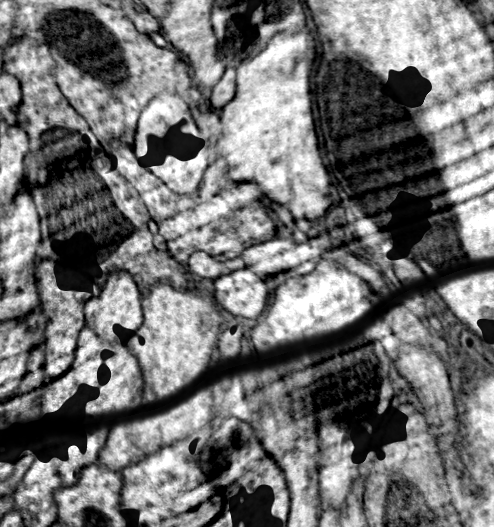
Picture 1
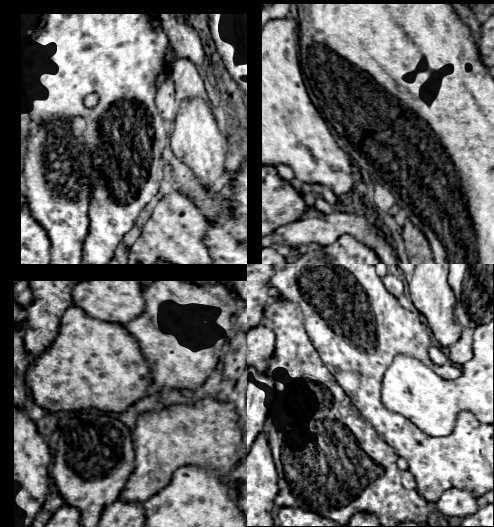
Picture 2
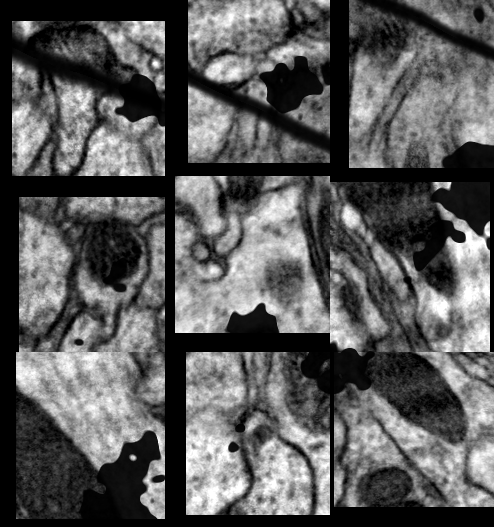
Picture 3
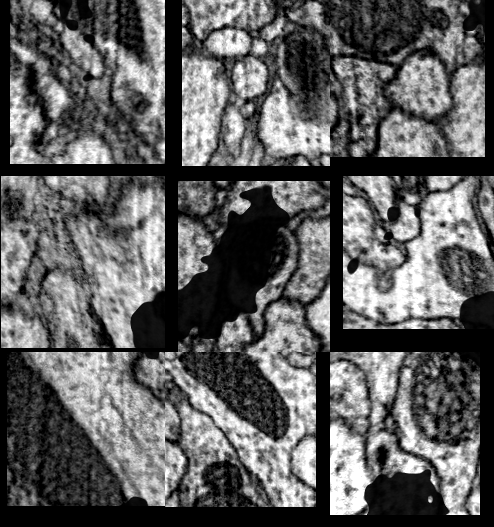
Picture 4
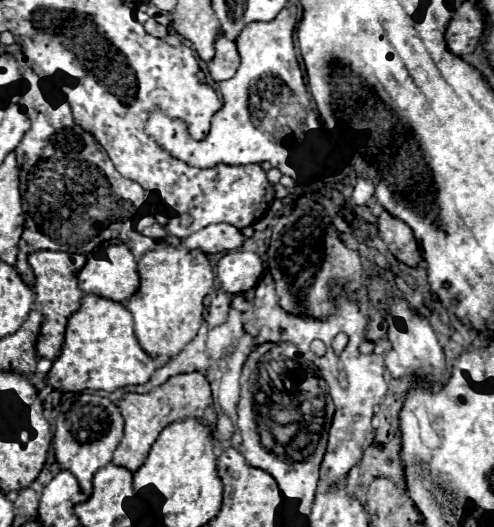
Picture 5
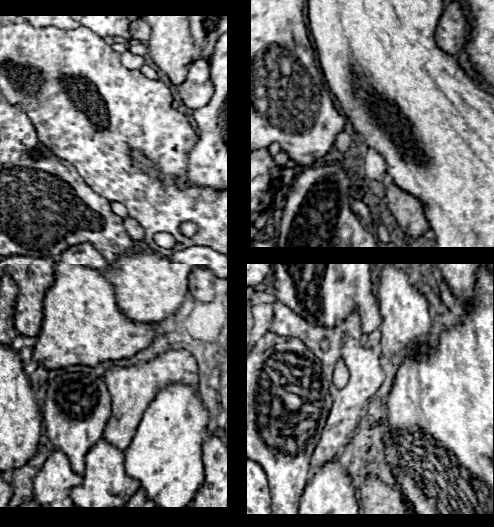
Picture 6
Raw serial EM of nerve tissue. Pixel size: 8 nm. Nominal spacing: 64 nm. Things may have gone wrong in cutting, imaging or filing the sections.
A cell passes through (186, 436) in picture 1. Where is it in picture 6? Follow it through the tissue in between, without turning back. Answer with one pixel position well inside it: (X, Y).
(133, 389)

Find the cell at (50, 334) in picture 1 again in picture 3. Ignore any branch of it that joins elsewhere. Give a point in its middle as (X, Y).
(78, 91)

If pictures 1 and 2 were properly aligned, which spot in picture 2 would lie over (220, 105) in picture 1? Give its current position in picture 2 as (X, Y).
(461, 364)

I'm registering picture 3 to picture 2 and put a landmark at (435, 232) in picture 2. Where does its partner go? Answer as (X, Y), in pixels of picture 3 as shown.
(408, 256)

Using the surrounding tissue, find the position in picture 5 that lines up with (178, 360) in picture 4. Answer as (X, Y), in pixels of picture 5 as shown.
(25, 20)

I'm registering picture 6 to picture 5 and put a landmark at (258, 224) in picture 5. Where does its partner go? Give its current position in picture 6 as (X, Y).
(268, 213)

